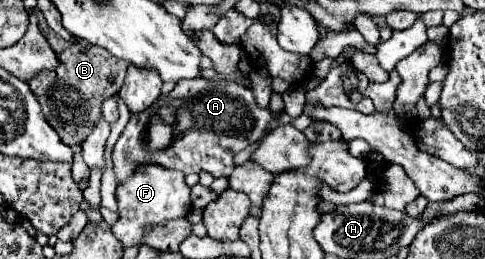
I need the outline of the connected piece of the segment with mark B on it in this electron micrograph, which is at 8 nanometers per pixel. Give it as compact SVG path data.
M76 40L70 48L60 52L58 58L60 66L52 70L42 70L40 74L36 74L36 78L28 80L28 86L40 100L46 120L58 132L60 140L66 146L78 146L84 142L94 122L100 120L102 100L116 94L122 88L128 62L84 40Z

